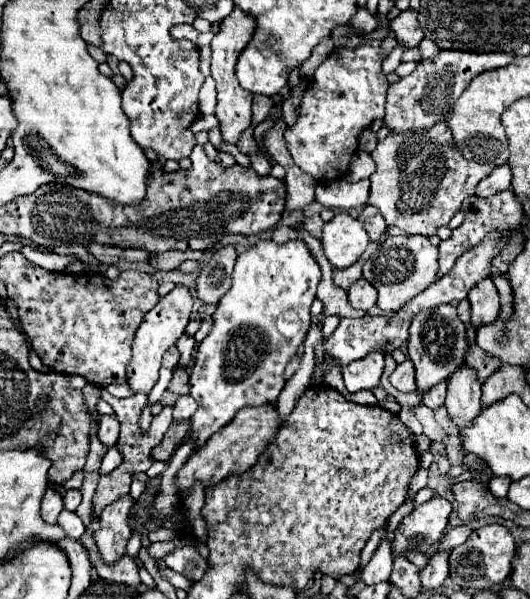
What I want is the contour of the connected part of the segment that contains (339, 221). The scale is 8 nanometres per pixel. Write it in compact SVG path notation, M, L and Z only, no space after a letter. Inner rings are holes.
M344 211L336 213L322 227L324 255L338 269L346 269L354 265L358 257L364 253L368 241L370 241L368 233L360 225L360 221Z

